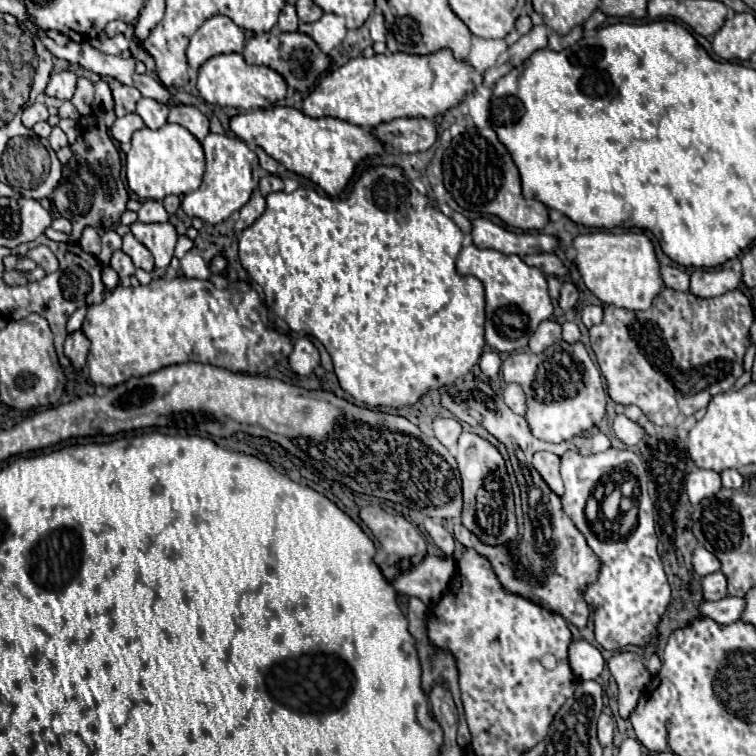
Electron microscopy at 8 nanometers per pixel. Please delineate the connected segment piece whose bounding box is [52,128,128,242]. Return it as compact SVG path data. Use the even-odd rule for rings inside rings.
M98 128L98 130L90 130L90 134L78 134L76 144L72 144L74 148L74 158L62 168L62 182L60 186L54 190L52 196L52 204L54 208L72 222L72 242L80 242L82 230L86 226L102 226L104 230L110 230L114 224L120 222L120 216L126 212L126 202L128 202L128 192L120 180L120 156L118 156L118 148L114 146L112 138L108 136L106 128ZM106 160L112 168L112 176L118 184L118 192L112 200L106 200L106 184L100 176L100 166L98 162Z

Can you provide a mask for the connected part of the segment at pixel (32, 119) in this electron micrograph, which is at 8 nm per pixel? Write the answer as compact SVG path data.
M36 102L34 106L28 106L22 112L22 122L24 122L26 128L32 128L36 122L42 122L42 120L48 120L48 118L50 118L48 108L42 102Z

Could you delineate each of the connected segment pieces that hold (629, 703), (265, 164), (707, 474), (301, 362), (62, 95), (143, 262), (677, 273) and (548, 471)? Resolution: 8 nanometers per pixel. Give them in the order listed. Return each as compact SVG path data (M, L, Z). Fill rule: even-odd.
M618 652L608 660L610 674L618 682L618 702L620 702L620 716L628 718L642 696L642 690L650 682L650 674L642 664L642 658L636 652Z
M252 146L252 150L256 152L256 156L258 156L258 160L260 160L260 166L266 170L266 172L270 172L270 174L276 174L276 170L278 170L278 162L272 158L272 156L268 156L260 146Z
M694 470L688 474L686 492L690 502L696 506L702 498L714 496L720 490L720 474L714 470Z
M300 336L294 344L294 352L290 354L290 368L300 374L308 376L320 366L320 352L318 348L310 342L310 338Z
M52 72L50 82L46 86L46 94L60 100L70 100L76 90L76 74L74 72Z
M130 232L124 236L122 252L132 258L132 262L134 262L136 268L142 268L146 272L152 272L154 270L154 258L152 258L150 250L144 244L140 244Z
M662 266L662 268L660 268L660 274L662 274L664 286L668 286L668 288L672 288L672 290L682 290L682 292L686 292L688 286L690 286L690 276L688 276L688 272L682 274L680 268Z
M536 452L534 454L534 468L538 470L538 474L544 478L544 482L550 486L550 490L562 498L564 494L564 484L560 480L560 472L558 472L558 464L560 458L552 452Z

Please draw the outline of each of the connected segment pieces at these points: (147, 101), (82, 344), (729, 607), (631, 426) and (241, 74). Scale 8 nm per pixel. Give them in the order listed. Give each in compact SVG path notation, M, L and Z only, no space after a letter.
M142 98L138 102L138 116L142 116L142 120L146 122L148 128L158 130L168 122L168 114L170 114L170 106L162 104L162 102L154 102L152 98Z
M82 332L70 334L70 336L66 338L66 342L64 342L64 352L66 352L66 356L70 358L72 368L74 368L76 374L80 374L82 368L86 366L88 348L90 348L90 342L88 342L88 338L86 338Z
M726 596L718 602L702 602L698 606L698 612L706 618L712 618L718 624L732 624L740 618L742 608L744 608L744 598Z
M618 414L614 418L614 432L616 432L618 440L622 440L628 448L636 446L644 438L644 430L636 422L628 420L624 414Z
M220 54L210 58L202 64L198 70L198 84L196 84L200 96L218 106L230 106L230 108L242 108L242 110L258 110L272 106L286 98L288 84L286 80L268 66L250 66L244 62L240 54Z

